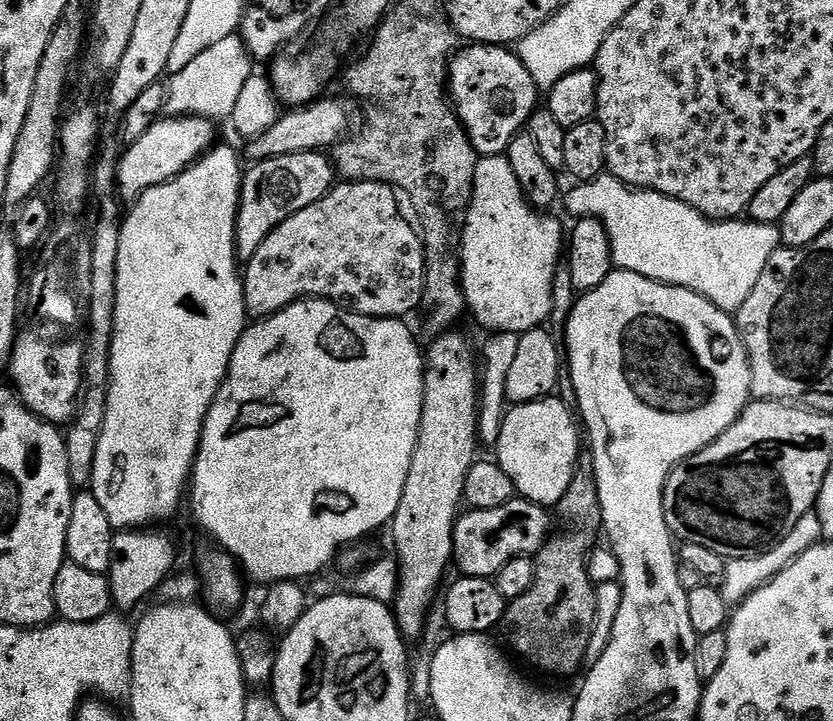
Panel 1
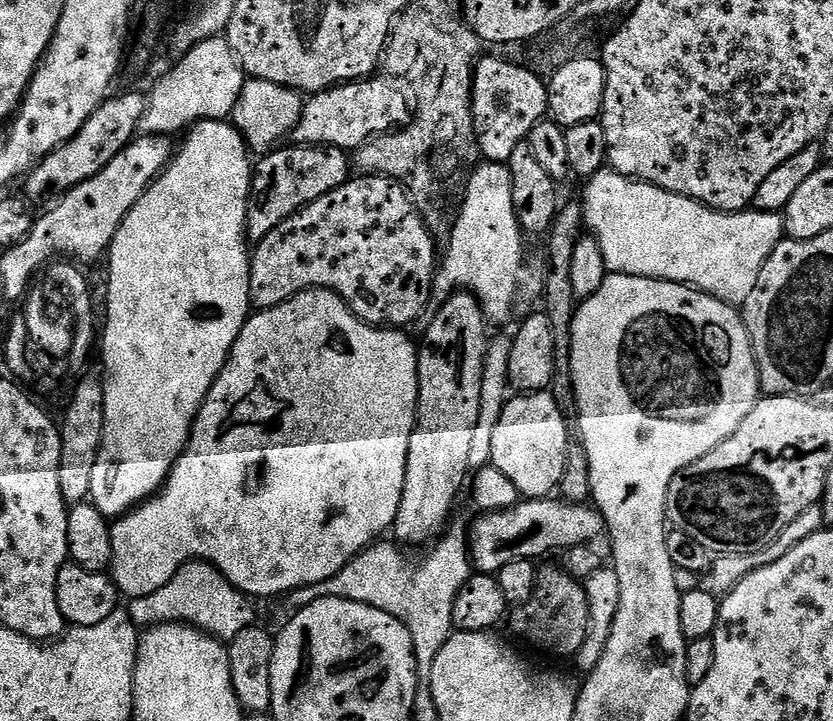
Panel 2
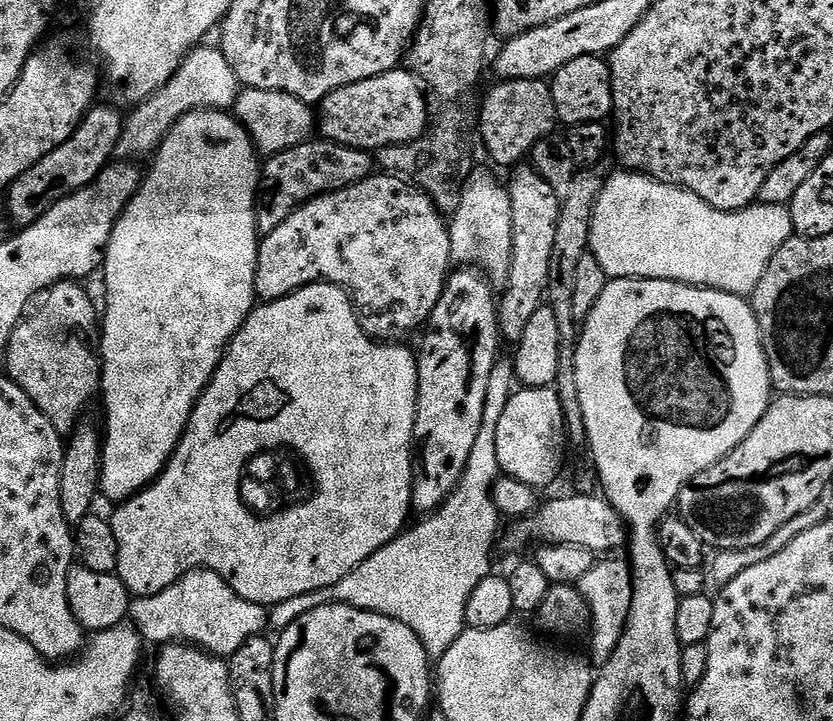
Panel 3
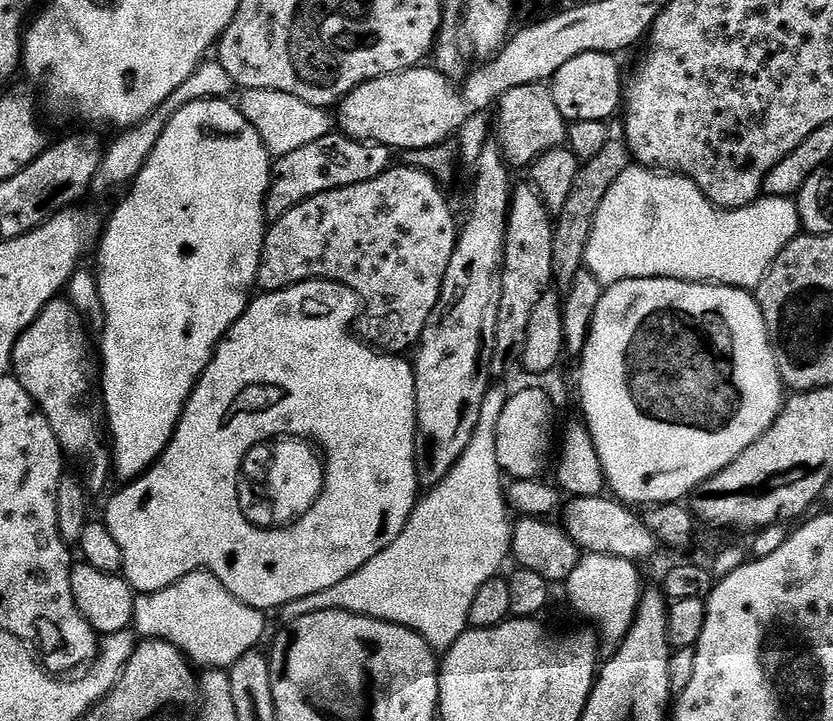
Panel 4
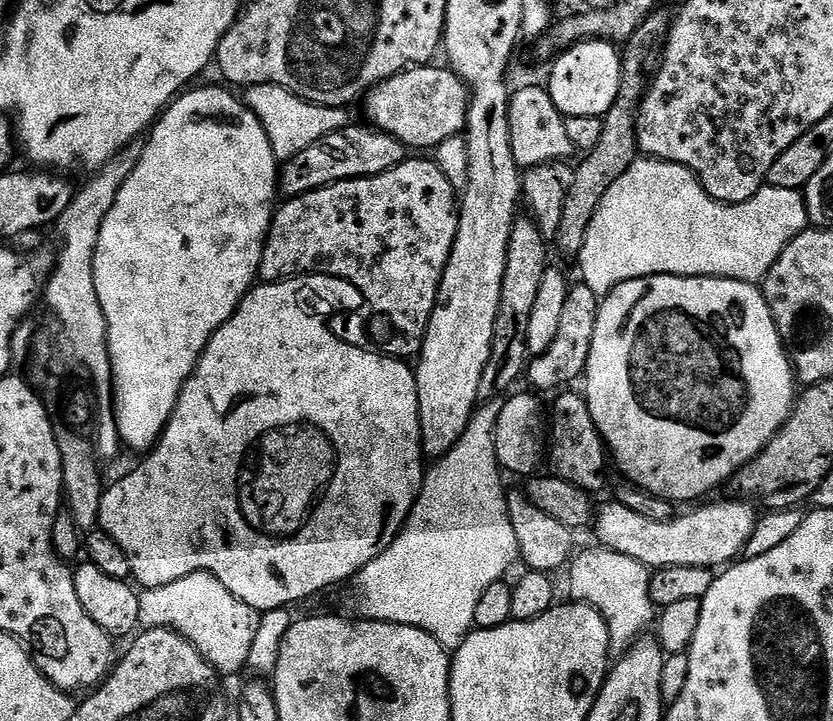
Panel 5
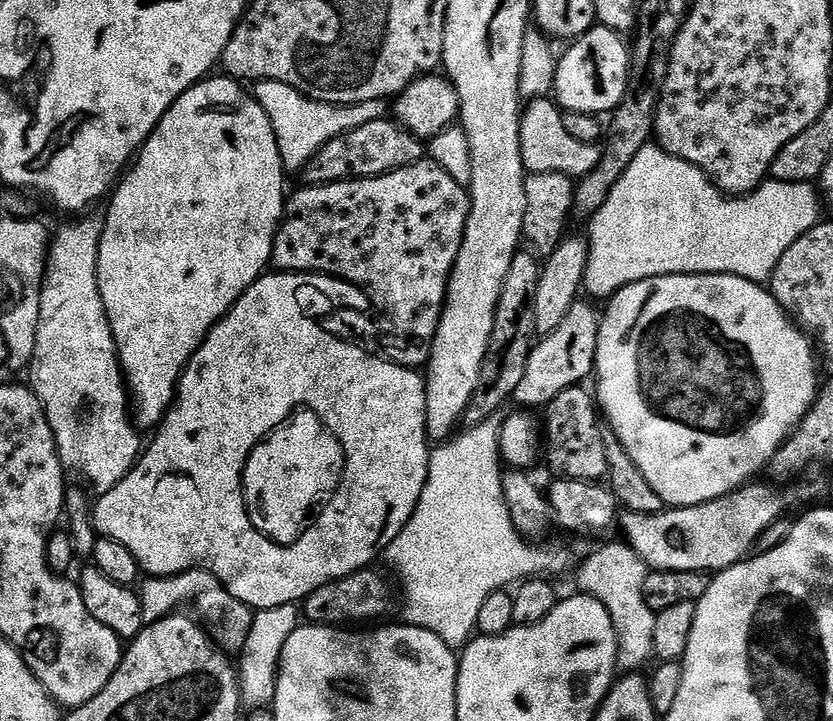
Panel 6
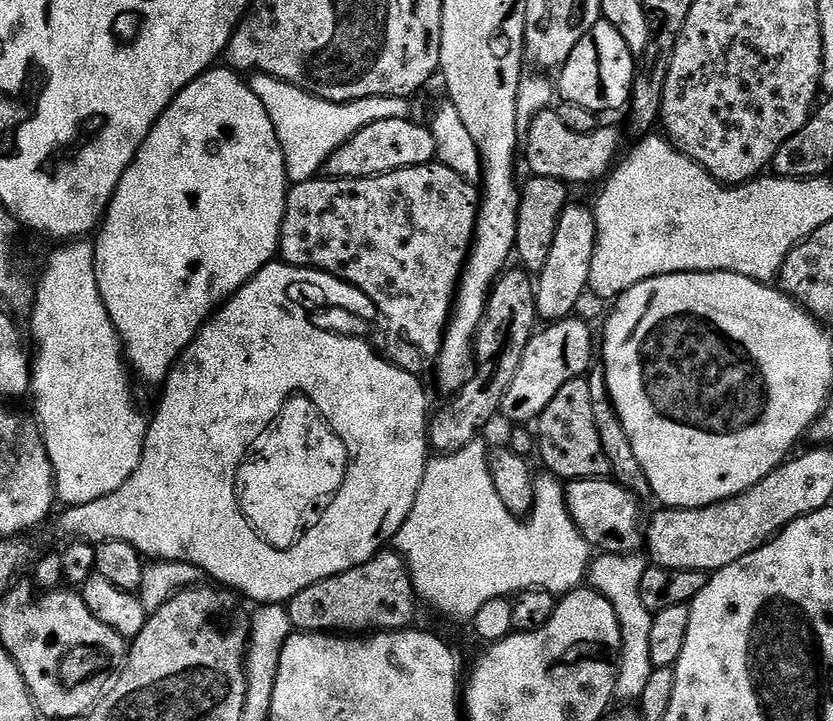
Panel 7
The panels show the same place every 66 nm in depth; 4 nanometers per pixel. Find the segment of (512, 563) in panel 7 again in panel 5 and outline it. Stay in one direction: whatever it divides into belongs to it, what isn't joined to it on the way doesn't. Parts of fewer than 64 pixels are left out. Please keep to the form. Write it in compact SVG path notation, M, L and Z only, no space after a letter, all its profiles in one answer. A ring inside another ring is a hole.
M468 427L462 434L462 438L457 444L448 451L445 456L439 457L435 461L436 464L427 469L424 483L420 489L420 494L414 502L414 506L410 510L408 520L400 528L400 533L394 538L394 542L390 542L390 546L386 546L386 550L382 550L382 554L378 554L378 558L374 558L374 562L370 562L360 572L356 573L350 581L352 592L356 595L356 608L361 617L366 620L381 620L387 624L401 624L402 626L414 626L418 630L426 630L426 634L430 634L440 643L446 650L455 650L469 632L474 628L474 609L478 606L478 598L482 598L482 594L486 594L486 590L490 590L492 584L499 584L505 579L504 576L508 572L508 567L512 563L517 563L520 551L518 544L514 538L514 526L510 526L510 518L508 517L508 501L506 499L506 488L500 485L500 476L502 477L502 469L496 463L496 449L484 444L480 444L476 448L476 432L475 427Z

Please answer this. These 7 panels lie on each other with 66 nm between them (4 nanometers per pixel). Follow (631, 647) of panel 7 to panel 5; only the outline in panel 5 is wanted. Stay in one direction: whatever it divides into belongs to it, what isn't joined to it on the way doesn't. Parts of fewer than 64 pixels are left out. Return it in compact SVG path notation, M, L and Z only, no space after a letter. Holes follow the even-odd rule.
M595 546L596 548L588 548L580 553L580 551L572 558L568 571L568 588L575 603L588 604L592 608L598 610L602 614L603 620L606 622L607 632L610 634L611 650L609 655L614 658L623 656L628 649L639 639L643 632L653 623L656 610L649 598L649 578L651 571L644 564L638 562L637 559L629 558L624 554L618 554L617 551L603 546Z

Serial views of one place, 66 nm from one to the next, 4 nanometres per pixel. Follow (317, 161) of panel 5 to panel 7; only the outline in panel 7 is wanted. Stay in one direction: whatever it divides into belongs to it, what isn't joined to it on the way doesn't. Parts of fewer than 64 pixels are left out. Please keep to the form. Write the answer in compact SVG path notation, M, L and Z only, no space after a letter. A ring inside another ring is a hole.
M390 118L358 130L350 142L338 146L338 150L330 154L322 172L325 177L334 180L361 180L410 166L430 164L435 160L434 134L427 123L415 124L412 118Z

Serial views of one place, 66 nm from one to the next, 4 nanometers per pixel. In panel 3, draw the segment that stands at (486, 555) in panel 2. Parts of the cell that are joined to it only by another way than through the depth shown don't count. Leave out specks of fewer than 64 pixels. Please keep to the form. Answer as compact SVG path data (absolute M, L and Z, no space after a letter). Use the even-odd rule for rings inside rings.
M571 494L548 500L539 505L530 516L517 519L508 533L503 533L502 548L508 552L520 552L531 540L541 545L573 544L590 550L593 554L612 554L615 548L625 547L626 525L614 506L600 494Z

